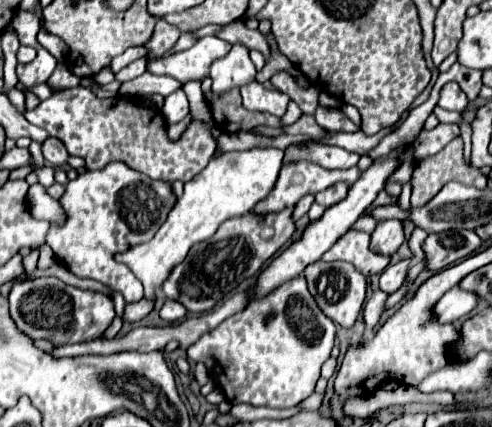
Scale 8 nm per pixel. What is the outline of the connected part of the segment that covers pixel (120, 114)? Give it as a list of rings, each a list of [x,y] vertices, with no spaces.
[[[80,86],[52,94],[34,110],[24,112],[24,118],[64,142],[70,156],[84,158],[88,170],[102,170],[110,162],[124,162],[128,168],[140,170],[140,174],[152,180],[188,182],[208,166],[216,150],[216,140],[210,134],[212,122],[191,121],[182,138],[170,142],[166,122],[154,108],[140,108],[134,98],[124,96],[100,100]]]

